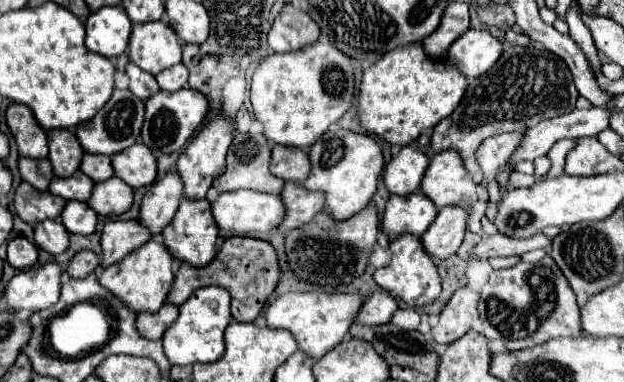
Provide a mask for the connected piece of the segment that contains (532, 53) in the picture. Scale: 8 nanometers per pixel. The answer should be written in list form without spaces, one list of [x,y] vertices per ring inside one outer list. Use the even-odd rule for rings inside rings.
[[[504,45],[498,63],[494,63],[490,71],[482,73],[476,79],[468,79],[468,89],[462,97],[462,103],[454,109],[450,119],[442,119],[434,127],[430,147],[434,153],[448,149],[458,151],[466,171],[470,171],[474,183],[480,185],[484,175],[474,159],[474,153],[486,137],[494,137],[506,131],[526,131],[542,119],[570,113],[574,109],[576,97],[578,91],[574,87],[570,69],[554,53],[536,45]]]

